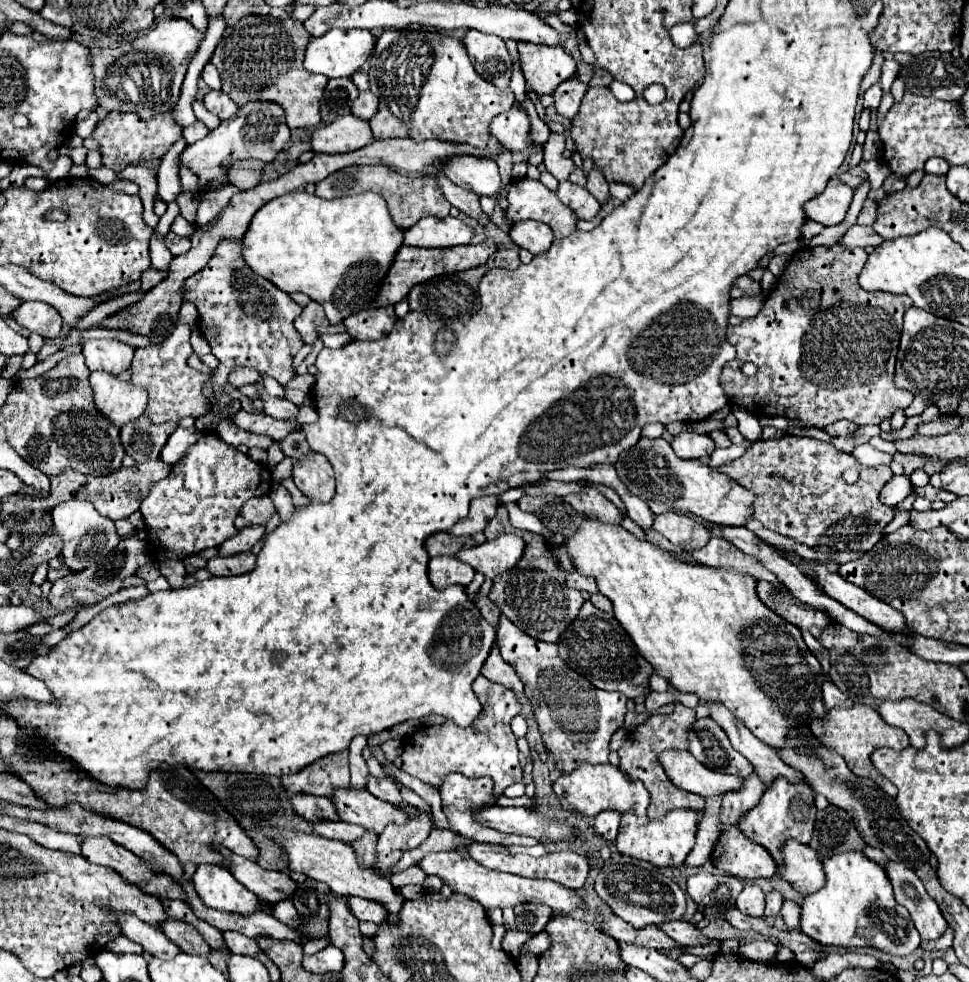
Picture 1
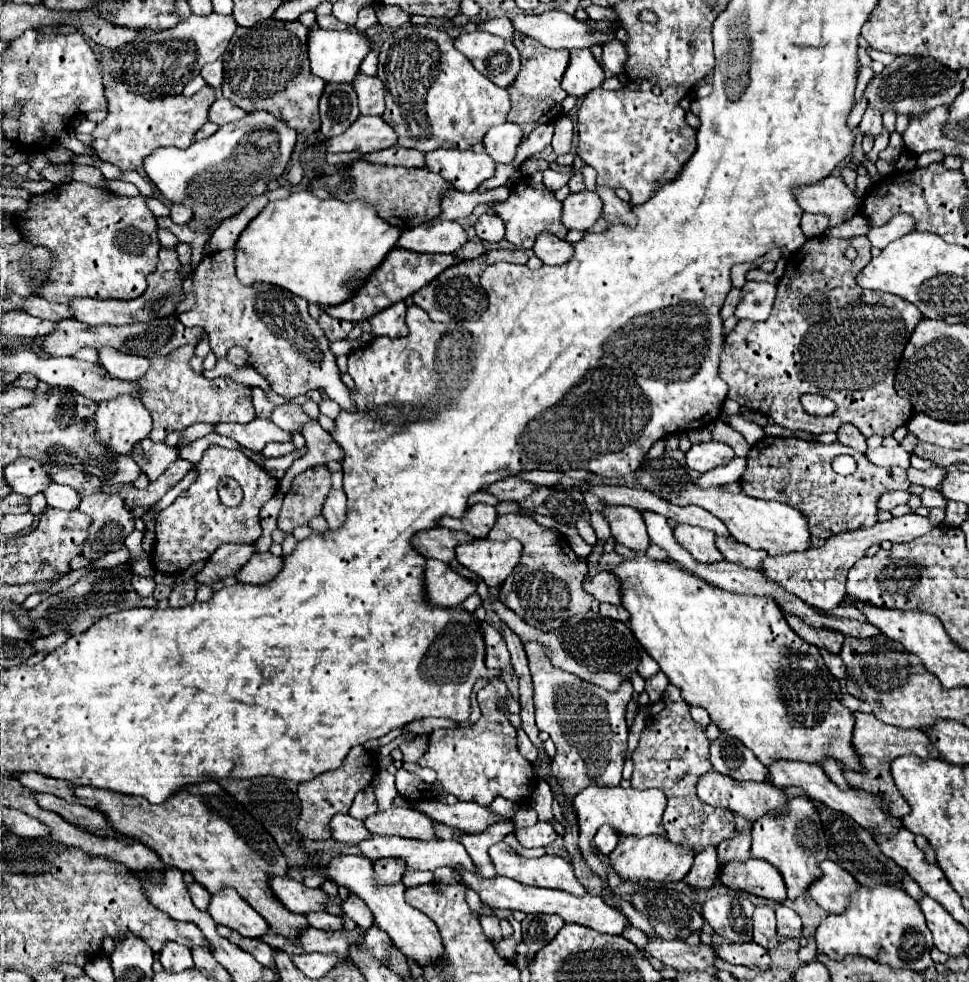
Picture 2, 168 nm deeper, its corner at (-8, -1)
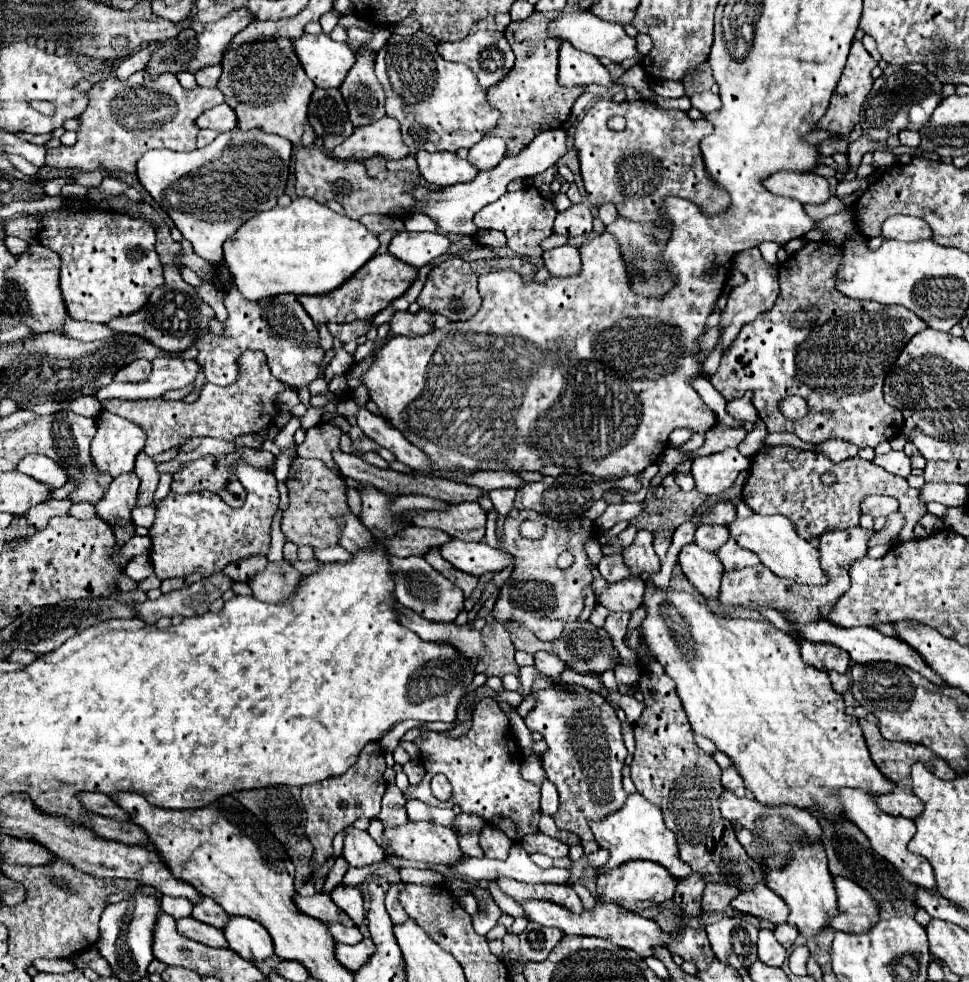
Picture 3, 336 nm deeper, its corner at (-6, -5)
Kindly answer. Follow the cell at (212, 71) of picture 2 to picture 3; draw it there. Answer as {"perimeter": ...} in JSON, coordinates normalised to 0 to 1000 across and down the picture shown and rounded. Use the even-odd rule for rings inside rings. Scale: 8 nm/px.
{"perimeter":[[[223,65],[223,67],[217,67],[217,69],[211,69],[208,73],[202,75],[202,84],[204,84],[206,88],[215,88],[215,90],[219,90],[219,88],[225,86],[227,73],[229,73],[229,69],[227,69],[225,65]]]}

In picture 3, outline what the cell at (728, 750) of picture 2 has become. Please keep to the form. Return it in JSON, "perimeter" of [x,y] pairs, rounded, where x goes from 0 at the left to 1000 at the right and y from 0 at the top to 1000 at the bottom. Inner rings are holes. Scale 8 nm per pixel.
{"perimeter":[[[755,780],[751,784],[745,784],[745,800],[751,802],[751,804],[755,804],[760,811],[768,811],[768,807],[770,807],[766,790]]]}

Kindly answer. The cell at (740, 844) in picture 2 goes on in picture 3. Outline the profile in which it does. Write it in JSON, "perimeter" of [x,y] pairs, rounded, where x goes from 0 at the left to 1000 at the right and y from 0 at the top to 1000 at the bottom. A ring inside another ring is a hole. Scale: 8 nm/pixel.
{"perimeter":[[[729,900],[724,925],[727,929],[747,929],[749,923],[755,919],[757,912],[762,912],[762,904],[757,900]]]}

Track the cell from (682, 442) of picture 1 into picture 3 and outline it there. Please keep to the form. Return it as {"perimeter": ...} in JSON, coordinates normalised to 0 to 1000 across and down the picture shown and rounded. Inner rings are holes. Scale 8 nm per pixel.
{"perimeter":[[[751,456],[733,464],[718,464],[714,468],[714,485],[718,489],[718,499],[735,505],[743,503],[757,493],[760,485],[772,477],[772,466],[762,458]]]}

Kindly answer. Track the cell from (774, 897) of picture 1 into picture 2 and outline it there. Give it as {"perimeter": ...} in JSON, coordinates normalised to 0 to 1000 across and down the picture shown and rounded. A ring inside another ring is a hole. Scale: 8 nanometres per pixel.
{"perimeter":[[[805,921],[801,925],[801,937],[803,937],[803,951],[805,953],[809,953],[809,955],[824,955],[828,951],[826,933],[817,925]]]}

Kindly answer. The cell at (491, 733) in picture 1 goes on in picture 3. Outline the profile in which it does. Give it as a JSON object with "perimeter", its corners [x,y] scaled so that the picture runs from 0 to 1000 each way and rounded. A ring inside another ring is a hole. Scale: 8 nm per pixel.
{"perimeter":[[[497,711],[489,719],[489,735],[483,747],[475,752],[460,752],[452,745],[438,745],[429,752],[433,762],[433,776],[440,782],[440,790],[431,800],[421,800],[417,811],[421,815],[436,815],[440,819],[458,821],[444,804],[444,794],[448,788],[458,788],[466,798],[464,819],[473,821],[477,827],[493,829],[502,833],[504,839],[516,843],[526,855],[537,857],[543,849],[555,845],[557,835],[557,800],[543,796],[537,788],[541,768],[533,760],[526,743],[526,735],[516,723],[510,711]]]}

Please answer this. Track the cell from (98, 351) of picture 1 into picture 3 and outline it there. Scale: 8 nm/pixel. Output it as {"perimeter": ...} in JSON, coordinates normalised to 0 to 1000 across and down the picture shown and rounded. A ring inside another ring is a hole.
{"perimeter":[[[138,367],[132,373],[128,373],[118,383],[118,387],[122,387],[122,389],[144,389],[144,387],[151,387],[155,383],[155,377],[157,377],[157,371],[153,367]]]}

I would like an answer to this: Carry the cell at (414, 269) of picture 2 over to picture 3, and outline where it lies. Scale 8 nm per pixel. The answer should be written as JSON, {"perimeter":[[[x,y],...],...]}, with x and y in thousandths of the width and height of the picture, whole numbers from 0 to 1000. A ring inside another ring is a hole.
{"perimeter":[[[390,259],[382,269],[376,269],[363,285],[357,285],[353,293],[347,293],[345,297],[336,301],[310,301],[314,316],[324,326],[324,330],[338,330],[338,328],[365,328],[365,326],[382,326],[390,318],[402,312],[405,305],[413,303],[425,287],[431,283],[431,273],[417,269],[415,265],[407,263],[405,259]]]}

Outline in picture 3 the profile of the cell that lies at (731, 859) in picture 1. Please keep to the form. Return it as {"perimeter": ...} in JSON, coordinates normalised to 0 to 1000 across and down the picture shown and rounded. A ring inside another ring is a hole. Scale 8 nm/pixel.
{"perimeter":[[[780,900],[778,904],[764,908],[755,916],[755,925],[760,925],[762,929],[768,929],[768,931],[784,933],[799,941],[807,941],[813,935],[811,919],[801,908],[795,908],[795,904],[791,900]]]}

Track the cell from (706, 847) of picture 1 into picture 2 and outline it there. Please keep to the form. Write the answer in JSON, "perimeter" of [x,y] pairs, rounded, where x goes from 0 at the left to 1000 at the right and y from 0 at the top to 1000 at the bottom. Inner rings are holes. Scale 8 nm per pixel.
{"perimeter":[[[727,864],[722,870],[716,874],[716,882],[706,894],[706,898],[714,904],[733,904],[739,896],[739,864]]]}

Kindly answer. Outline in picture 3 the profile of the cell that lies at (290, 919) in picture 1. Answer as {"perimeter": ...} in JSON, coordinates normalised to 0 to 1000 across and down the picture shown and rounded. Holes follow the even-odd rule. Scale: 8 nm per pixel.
{"perimeter":[[[338,941],[338,947],[347,959],[353,961],[369,961],[374,957],[374,949],[369,945],[359,945],[355,941]]]}

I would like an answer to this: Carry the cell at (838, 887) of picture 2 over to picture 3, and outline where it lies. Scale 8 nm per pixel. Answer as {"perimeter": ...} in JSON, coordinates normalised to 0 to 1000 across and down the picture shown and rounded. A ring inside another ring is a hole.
{"perimeter":[[[869,892],[861,894],[861,902],[865,910],[865,931],[854,937],[861,947],[892,949],[898,941],[906,939],[906,925],[892,904]]]}

